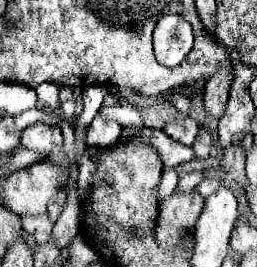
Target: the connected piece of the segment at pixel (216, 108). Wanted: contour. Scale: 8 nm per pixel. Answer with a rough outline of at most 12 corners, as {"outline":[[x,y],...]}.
{"outline":[[227,70],[207,80],[205,110],[221,118],[229,98]]}

